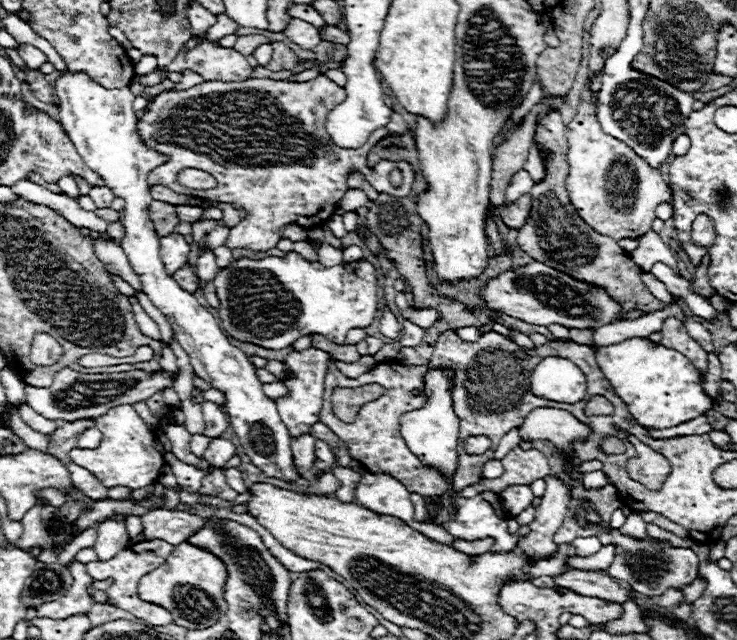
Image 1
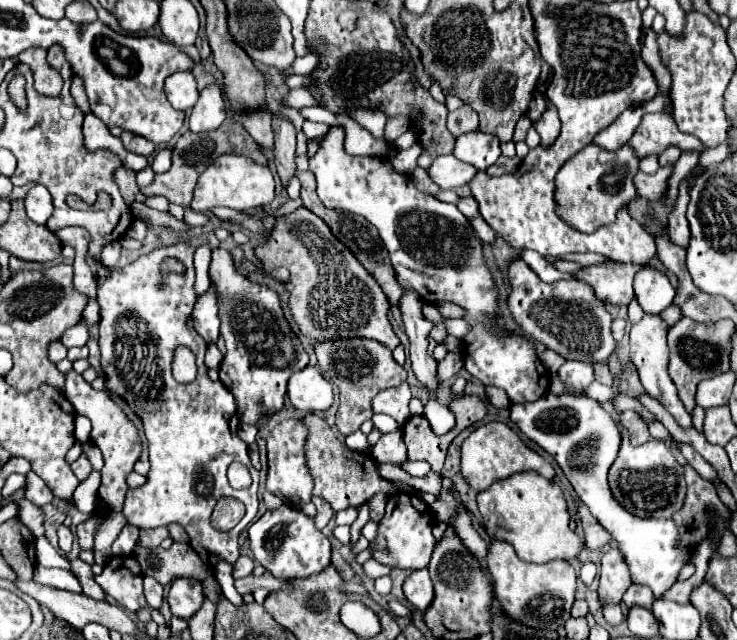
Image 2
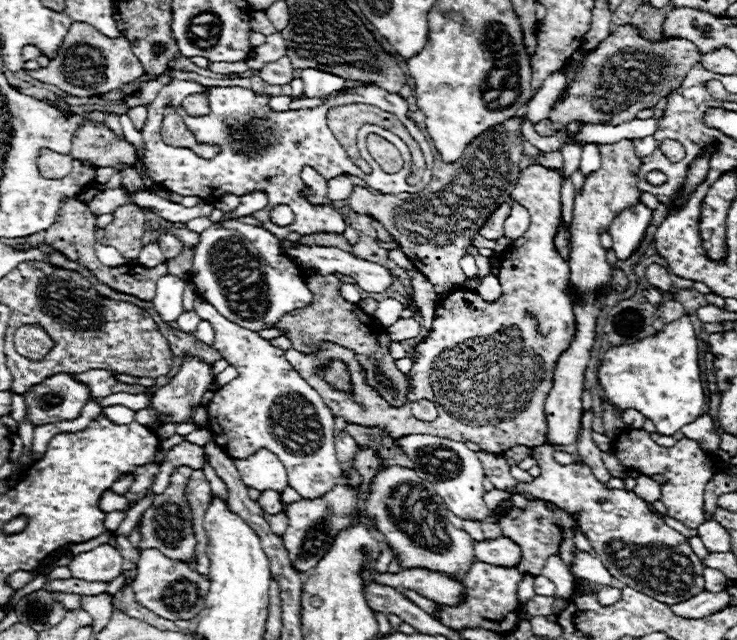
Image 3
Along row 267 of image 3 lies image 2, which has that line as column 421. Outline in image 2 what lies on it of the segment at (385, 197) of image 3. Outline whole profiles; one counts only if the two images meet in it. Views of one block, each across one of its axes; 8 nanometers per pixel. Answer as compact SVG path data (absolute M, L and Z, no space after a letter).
M412 416L404 424L402 434L410 460L426 460L434 464L434 460L430 460L430 424L424 416Z

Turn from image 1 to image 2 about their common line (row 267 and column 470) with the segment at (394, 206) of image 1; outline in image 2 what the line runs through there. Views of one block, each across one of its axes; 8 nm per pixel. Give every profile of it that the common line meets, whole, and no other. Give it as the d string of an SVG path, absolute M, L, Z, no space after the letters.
M454 396L448 408L456 412L456 426L450 432L452 436L458 436L464 428L472 426L474 422L480 422L488 414L488 408L480 396Z

